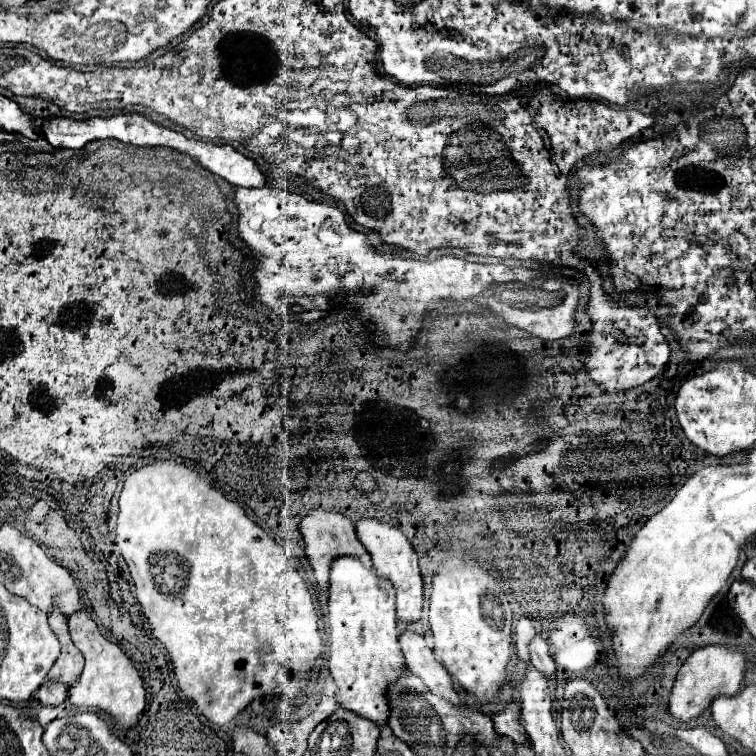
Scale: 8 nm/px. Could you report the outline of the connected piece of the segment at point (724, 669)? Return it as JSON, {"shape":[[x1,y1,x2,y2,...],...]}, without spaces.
{"shape":[[710,645,710,647,702,647,696,649,686,663,682,665,682,669,678,671,678,677,674,681,672,693,670,693,670,713,674,719,678,721,690,721,696,719,698,715,702,715,712,699,716,699,716,695,734,695,740,689,742,683,742,675,744,675,744,665,746,665,746,657,742,651,736,651,732,647,722,647,722,645]]}

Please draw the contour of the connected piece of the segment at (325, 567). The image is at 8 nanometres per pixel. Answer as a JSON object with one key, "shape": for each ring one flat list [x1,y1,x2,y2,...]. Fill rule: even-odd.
{"shape":[[316,509,312,511,308,517,302,519,300,523,300,531,302,531,302,537,304,537,304,543,306,543,306,557,316,573,316,581,318,581,318,587,326,593,328,591,328,575,330,575,330,565,332,565,332,559,340,557,340,555,352,555,352,557,358,557,364,567,372,569,372,561,370,561,370,555,368,551,364,549,364,545,360,543,360,539,356,537,356,527,350,519,346,519,344,515,340,513,334,513,332,509]]}

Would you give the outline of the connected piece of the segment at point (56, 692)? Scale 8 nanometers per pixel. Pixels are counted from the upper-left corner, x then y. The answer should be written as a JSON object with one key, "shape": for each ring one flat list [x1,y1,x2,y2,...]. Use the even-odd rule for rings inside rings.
{"shape":[[46,681,40,691,36,693,36,699,44,707,58,707,60,703,66,701,66,687,62,683,50,683]]}

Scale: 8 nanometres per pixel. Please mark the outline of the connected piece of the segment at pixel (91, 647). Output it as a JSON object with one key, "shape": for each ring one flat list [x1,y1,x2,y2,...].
{"shape":[[86,609,78,611,76,615,70,617,68,621,70,627,70,637,76,645,76,649,82,653,84,657,84,671,80,681,70,689,70,701,80,707,80,709,100,709,104,713,108,713,118,729,128,731,132,727,138,725,138,717,144,711,144,685,140,679,138,669,134,667,134,663,122,653,122,649,114,643,110,643,108,639,104,639,98,631,98,625,94,623,94,619,90,617,90,613]]}

